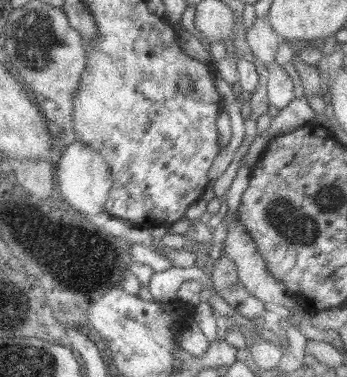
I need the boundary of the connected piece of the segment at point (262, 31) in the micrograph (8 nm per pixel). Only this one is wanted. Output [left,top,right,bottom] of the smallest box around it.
[246,18,285,66]

